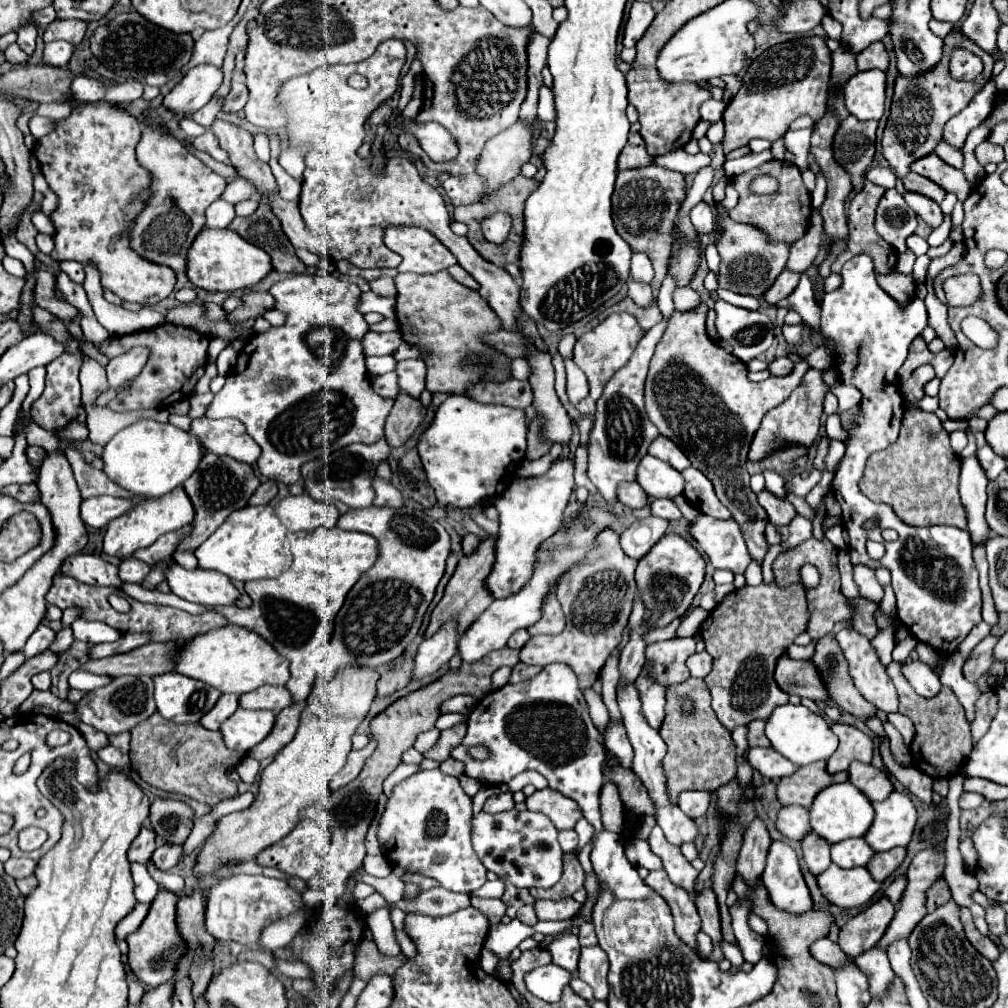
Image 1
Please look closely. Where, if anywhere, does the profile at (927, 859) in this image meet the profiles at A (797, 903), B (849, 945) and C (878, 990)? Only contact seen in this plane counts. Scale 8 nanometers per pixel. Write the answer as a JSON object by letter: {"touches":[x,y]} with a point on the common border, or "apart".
{"A":"apart","B":{"touches":[887,926]},"C":{"touches":[880,948]}}

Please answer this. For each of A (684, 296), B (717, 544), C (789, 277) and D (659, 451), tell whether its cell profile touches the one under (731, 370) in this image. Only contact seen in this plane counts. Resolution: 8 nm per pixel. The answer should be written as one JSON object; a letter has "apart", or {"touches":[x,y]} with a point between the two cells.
{"A":{"touches":[688,309]},"B":{"touches":[743,537]},"C":"apart","D":{"touches":[678,447]}}

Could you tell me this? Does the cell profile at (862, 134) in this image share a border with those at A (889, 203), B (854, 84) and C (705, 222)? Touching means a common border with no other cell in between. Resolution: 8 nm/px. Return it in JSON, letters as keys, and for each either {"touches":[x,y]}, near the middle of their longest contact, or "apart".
{"A":"apart","B":{"touches":[855,116]},"C":"apart"}

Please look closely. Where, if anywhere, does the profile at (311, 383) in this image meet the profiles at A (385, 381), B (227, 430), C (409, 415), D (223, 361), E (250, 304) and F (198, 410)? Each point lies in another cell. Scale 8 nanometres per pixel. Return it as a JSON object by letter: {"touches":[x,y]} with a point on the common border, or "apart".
{"A":{"touches":[377,392]},"B":{"touches":[244,428]},"C":{"touches":[386,417]},"D":{"touches":[234,365]},"E":{"touches":[274,298]},"F":{"touches":[208,405]}}

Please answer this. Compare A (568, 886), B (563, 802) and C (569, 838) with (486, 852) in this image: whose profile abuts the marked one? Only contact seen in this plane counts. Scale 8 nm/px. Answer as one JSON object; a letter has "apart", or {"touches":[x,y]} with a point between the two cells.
{"A":{"touches":[557,880]},"B":{"touches":[546,816]},"C":{"touches":[558,842]}}

